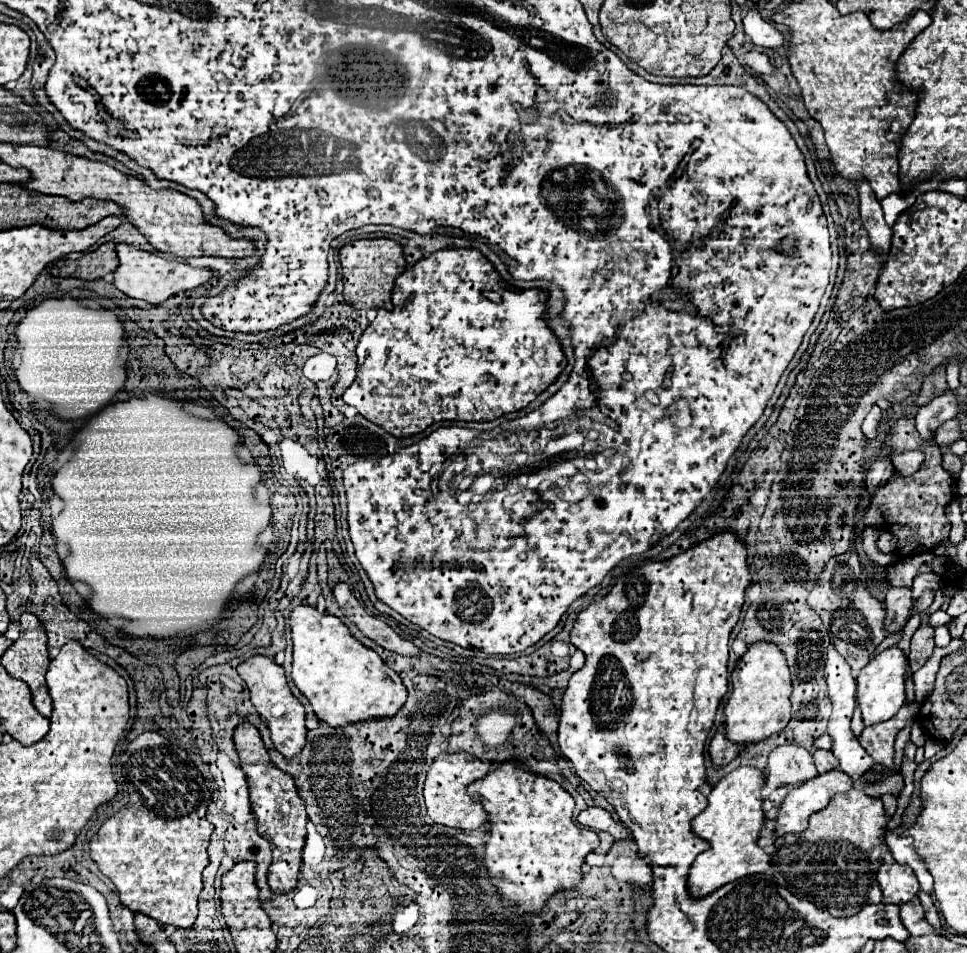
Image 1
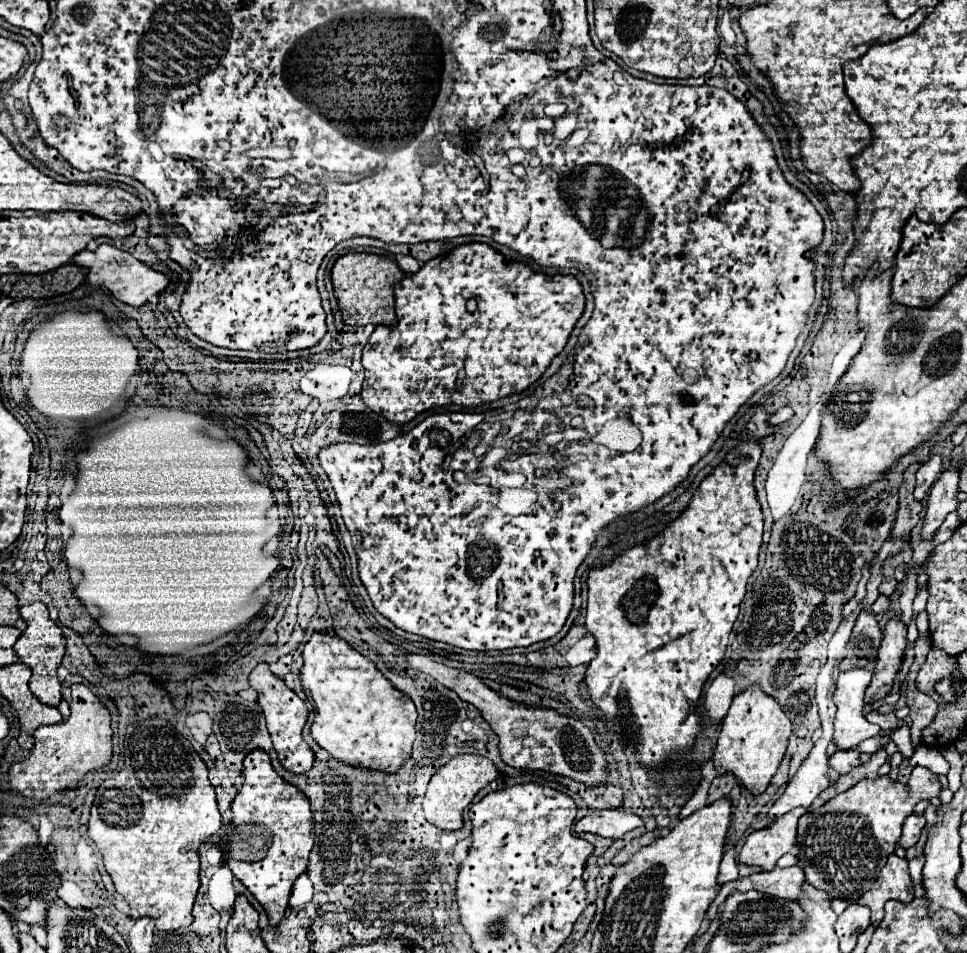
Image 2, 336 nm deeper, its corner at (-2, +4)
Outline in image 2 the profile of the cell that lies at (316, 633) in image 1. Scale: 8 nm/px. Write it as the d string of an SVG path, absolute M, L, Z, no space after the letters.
M315 632L303 650L303 668L301 668L301 684L307 694L315 702L315 720L311 724L311 738L331 754L331 758L355 766L355 768L371 768L381 770L385 774L393 774L409 760L411 746L415 742L415 720L417 710L409 696L393 688L393 684L377 670L377 666L353 650L345 640L329 634Z

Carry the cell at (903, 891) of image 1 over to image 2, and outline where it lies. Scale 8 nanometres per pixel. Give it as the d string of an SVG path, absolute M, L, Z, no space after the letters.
M895 854L887 858L887 864L873 882L873 888L869 888L869 892L863 892L857 902L871 910L871 924L877 926L883 918L883 904L887 900L913 900L913 880L909 876L907 860Z

